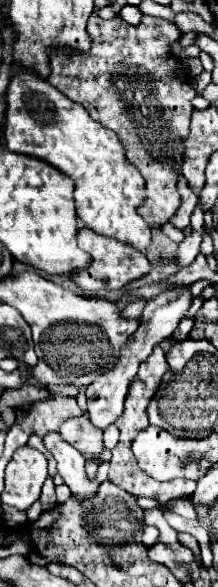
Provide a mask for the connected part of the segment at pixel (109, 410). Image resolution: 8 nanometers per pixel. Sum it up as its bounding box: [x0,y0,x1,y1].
[86,288,192,430]

